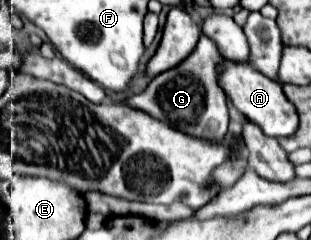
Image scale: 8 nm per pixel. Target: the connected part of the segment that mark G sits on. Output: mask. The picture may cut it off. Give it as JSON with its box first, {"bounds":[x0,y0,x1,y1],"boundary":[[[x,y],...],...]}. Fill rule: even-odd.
{"bounds":[126,36,228,142],"boundary":[[[200,36],[194,52],[184,62],[156,76],[140,94],[130,96],[126,104],[148,112],[150,116],[158,118],[164,124],[170,124],[180,132],[188,132],[190,136],[204,138],[210,142],[222,142],[228,132],[226,94],[216,82],[218,68],[222,62],[224,58],[220,56],[216,44],[212,44],[208,36]]]}

